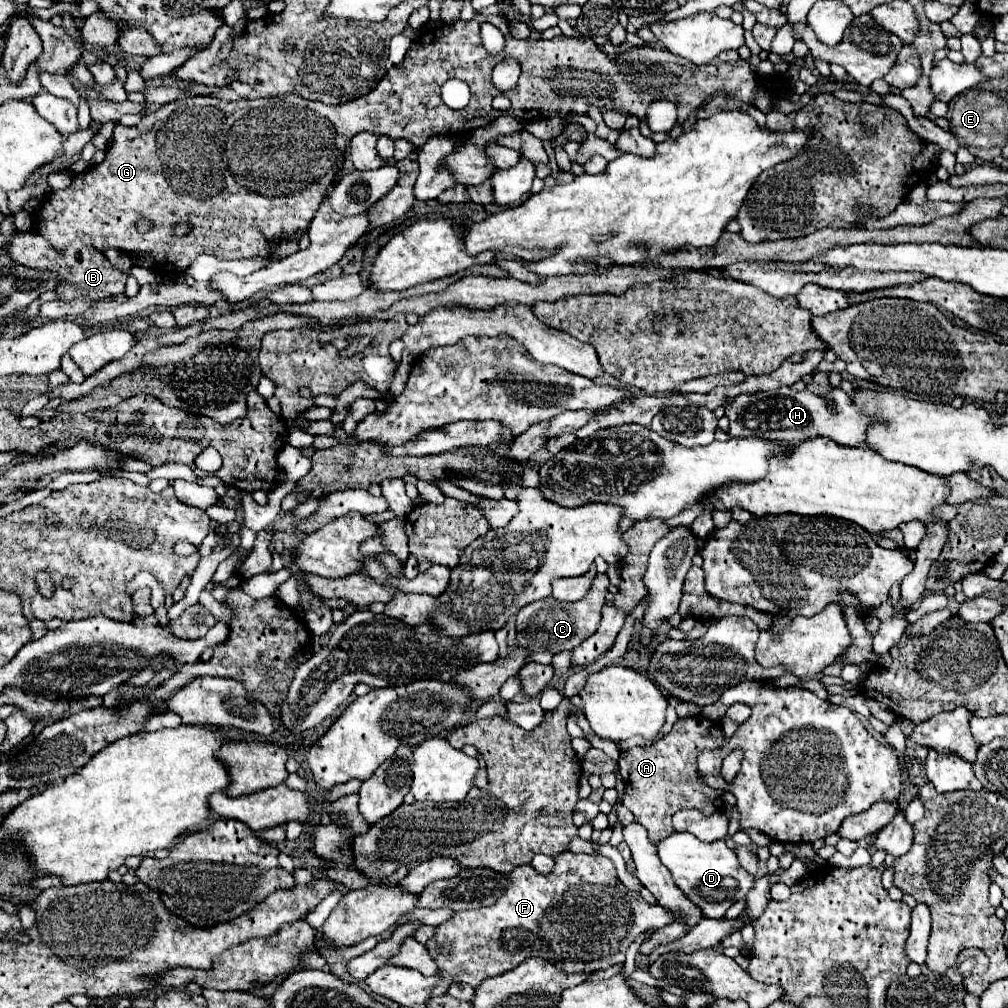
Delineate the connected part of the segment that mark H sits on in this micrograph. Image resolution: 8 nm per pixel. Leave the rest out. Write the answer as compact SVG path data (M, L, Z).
M782 386L768 392L740 394L734 402L724 406L724 412L730 418L730 434L734 434L734 438L766 438L772 442L800 444L804 438L828 436L842 446L864 446L870 418L866 418L866 414L858 414L858 408L850 402L844 390L832 388L830 398L836 408L830 408L824 398L812 394L810 390L794 392L790 386Z

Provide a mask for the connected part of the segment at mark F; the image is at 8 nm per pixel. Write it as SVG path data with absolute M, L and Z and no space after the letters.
M564 852L556 858L554 870L546 876L536 874L530 864L518 866L514 868L514 872L508 874L508 882L510 884L504 890L502 898L498 898L498 902L494 902L492 906L454 912L450 920L436 926L436 934L430 942L426 942L426 948L434 962L438 962L438 976L442 978L442 982L434 986L430 996L444 994L452 982L470 984L472 988L476 988L478 982L482 982L484 978L508 972L520 962L534 956L560 966L568 974L606 970L614 964L624 962L626 948L640 932L648 928L658 930L674 922L674 914L664 910L660 904L650 906L638 892L628 890L618 880L612 860L596 854Z

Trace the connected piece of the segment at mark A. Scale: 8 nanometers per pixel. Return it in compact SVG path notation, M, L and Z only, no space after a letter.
M690 716L678 720L670 734L648 748L630 748L620 752L620 774L626 784L624 806L634 814L634 820L648 830L650 842L658 842L674 832L672 814L678 810L696 808L710 816L720 812L716 806L720 790L708 788L698 780L696 756L706 748L720 748L724 744L724 730L720 722L712 722L704 716Z

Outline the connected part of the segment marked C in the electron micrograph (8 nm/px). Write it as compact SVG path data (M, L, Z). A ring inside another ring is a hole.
M596 574L588 594L578 602L562 604L554 598L544 598L544 600L524 606L516 614L516 642L518 642L518 646L526 646L532 652L546 650L552 654L558 654L564 650L574 650L584 638L594 634L594 630L598 628L600 610L606 604L606 596L608 596L608 584L610 584L610 580L606 574Z

